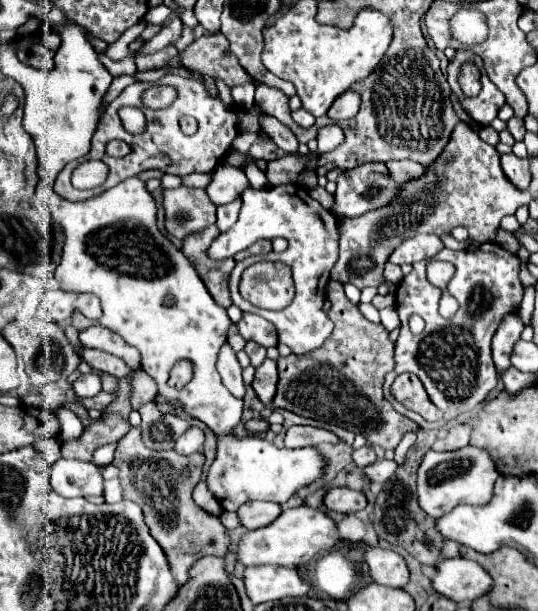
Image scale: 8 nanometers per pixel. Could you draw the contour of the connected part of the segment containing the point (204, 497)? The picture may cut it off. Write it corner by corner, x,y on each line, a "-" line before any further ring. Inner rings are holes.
199,482
199,484
197,484
197,488
195,488
195,492
193,492
193,500
195,500
203,510
207,510
207,512
211,512
211,514
215,514
215,516
219,516
219,514
223,512
219,500
217,500
213,494
209,494
207,482

